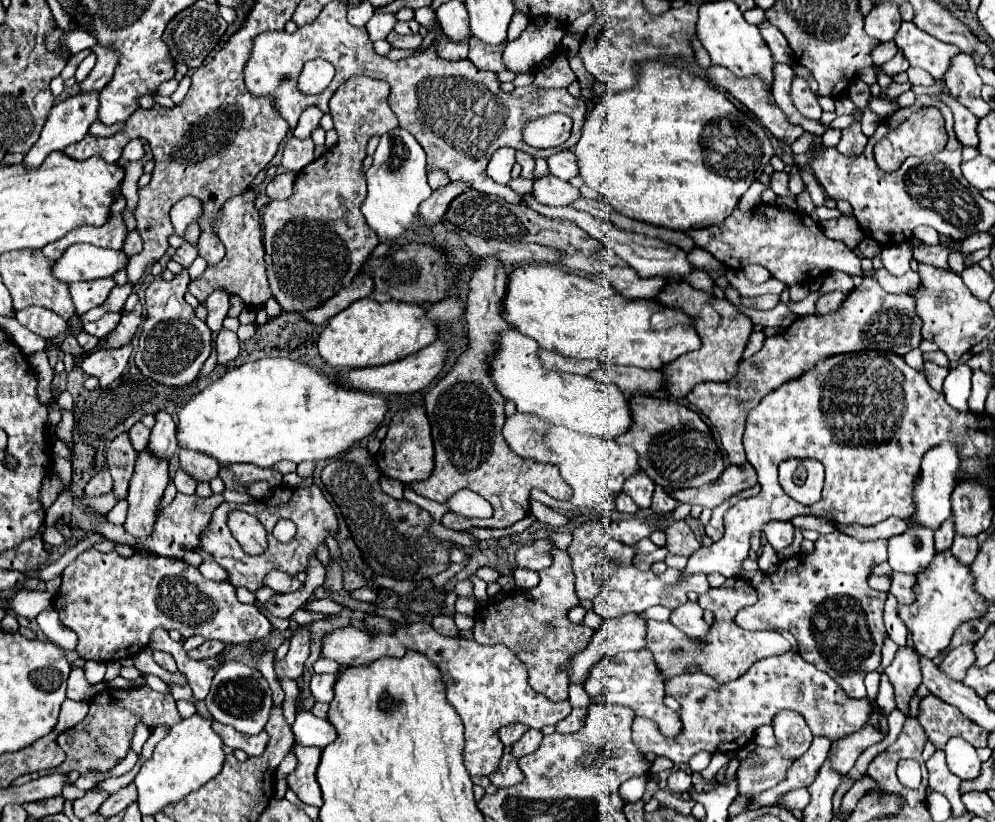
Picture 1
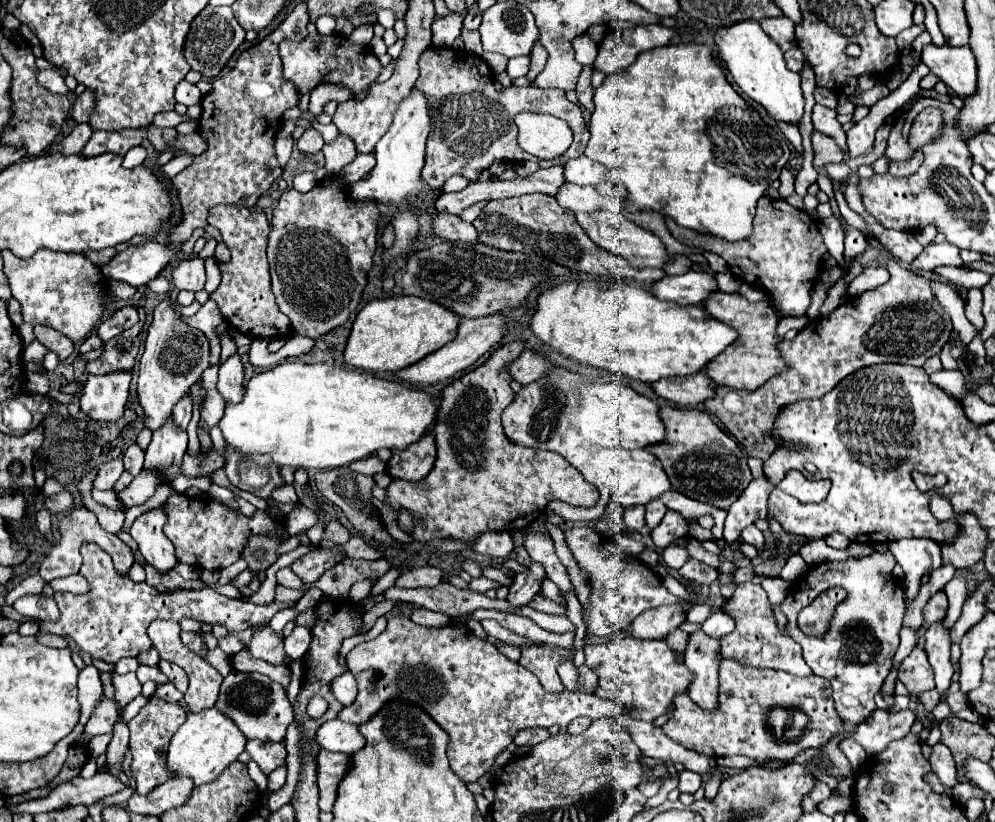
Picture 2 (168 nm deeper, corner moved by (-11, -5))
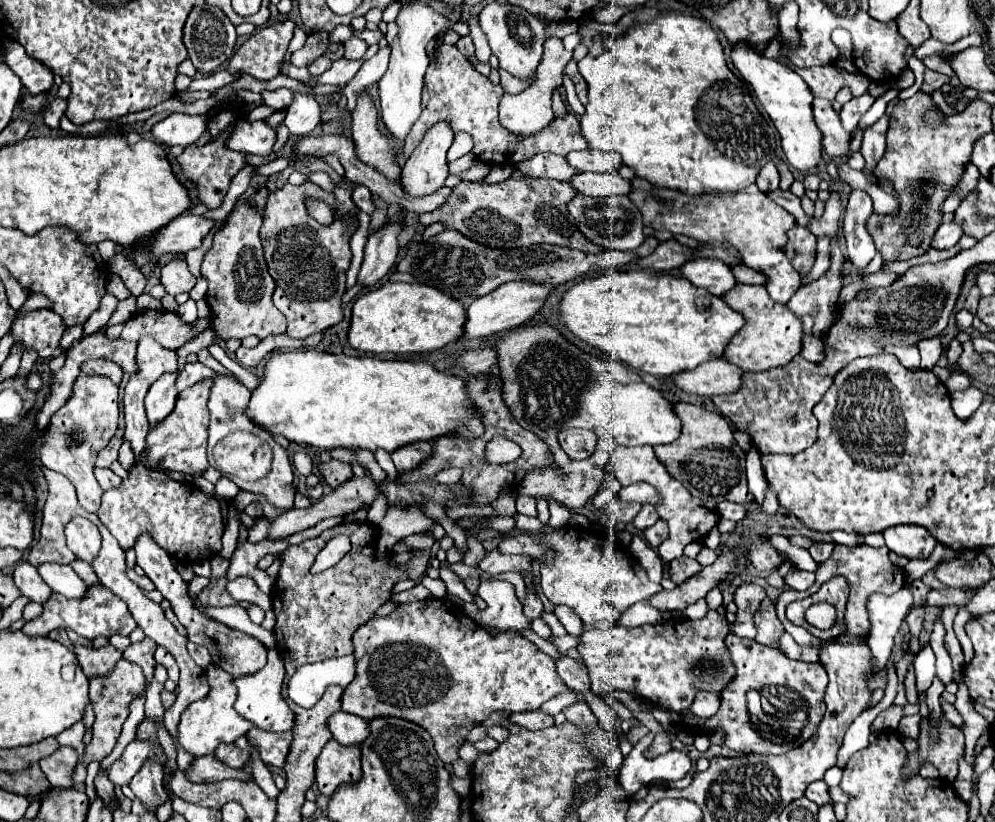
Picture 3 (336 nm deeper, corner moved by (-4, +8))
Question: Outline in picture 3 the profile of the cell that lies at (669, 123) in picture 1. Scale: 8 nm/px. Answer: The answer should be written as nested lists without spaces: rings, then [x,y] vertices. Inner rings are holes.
[[[664,13],[652,23],[632,25],[622,37],[598,37],[578,67],[588,83],[588,105],[580,117],[588,147],[618,151],[622,165],[654,187],[678,189],[684,195],[736,195],[756,181],[766,161],[772,161],[774,125],[758,111],[748,85],[728,69],[716,31],[700,17]]]

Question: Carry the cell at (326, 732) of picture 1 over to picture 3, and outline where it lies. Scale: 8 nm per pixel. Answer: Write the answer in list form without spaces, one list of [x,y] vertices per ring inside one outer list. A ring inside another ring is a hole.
[[[338,711],[328,717],[328,729],[332,739],[336,739],[340,745],[358,745],[370,735],[368,723],[358,715],[348,715],[346,711]]]

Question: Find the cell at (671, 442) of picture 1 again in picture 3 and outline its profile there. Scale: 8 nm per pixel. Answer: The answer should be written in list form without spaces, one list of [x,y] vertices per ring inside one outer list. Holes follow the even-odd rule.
[[[676,403],[674,411],[682,421],[680,439],[676,439],[676,443],[654,447],[656,457],[662,461],[666,471],[698,499],[712,499],[714,503],[752,501],[746,485],[746,453],[734,441],[728,421],[718,413],[690,403]]]

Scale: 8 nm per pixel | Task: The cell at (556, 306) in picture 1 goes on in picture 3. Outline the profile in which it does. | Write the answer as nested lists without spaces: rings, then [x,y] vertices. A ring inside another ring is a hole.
[[[608,271],[602,277],[588,277],[562,293],[558,317],[584,343],[600,349],[614,361],[622,361],[632,369],[670,377],[674,373],[694,369],[704,361],[720,359],[724,347],[744,325],[742,315],[730,309],[722,297],[694,287],[684,277],[652,271]]]

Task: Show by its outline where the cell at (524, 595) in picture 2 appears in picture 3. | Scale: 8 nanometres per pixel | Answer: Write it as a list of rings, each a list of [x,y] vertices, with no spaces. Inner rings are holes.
[[[484,581],[478,587],[478,595],[486,601],[486,609],[484,611],[476,610],[474,612],[474,610],[465,610],[465,605],[462,607],[464,613],[476,623],[496,627],[496,629],[516,629],[516,631],[524,631],[524,629],[530,627],[530,619],[524,617],[522,603],[518,601],[512,583],[508,583],[508,581],[492,581],[492,583]]]

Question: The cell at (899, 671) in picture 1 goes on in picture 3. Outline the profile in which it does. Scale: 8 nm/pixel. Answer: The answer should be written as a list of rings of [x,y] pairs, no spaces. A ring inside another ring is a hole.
[[[912,609],[906,617],[906,623],[910,627],[910,637],[918,637],[922,631],[922,621],[924,621],[924,609]]]

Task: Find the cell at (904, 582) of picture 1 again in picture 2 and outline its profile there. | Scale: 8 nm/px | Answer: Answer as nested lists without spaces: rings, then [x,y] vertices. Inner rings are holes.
[[[937,592],[935,596],[931,596],[931,600],[927,602],[923,614],[925,614],[927,624],[943,620],[943,616],[947,614],[947,596],[943,592]]]

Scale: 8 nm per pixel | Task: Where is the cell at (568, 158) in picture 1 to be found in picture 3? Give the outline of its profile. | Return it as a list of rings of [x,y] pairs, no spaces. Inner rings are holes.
[[[582,149],[582,151],[572,151],[566,155],[566,161],[570,167],[576,171],[618,171],[622,165],[620,155],[616,151],[596,151],[596,149]]]

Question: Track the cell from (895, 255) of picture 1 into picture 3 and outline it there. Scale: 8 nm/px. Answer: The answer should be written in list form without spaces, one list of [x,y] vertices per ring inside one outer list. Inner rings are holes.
[[[944,223],[936,229],[936,235],[932,237],[932,247],[934,249],[950,249],[958,243],[962,237],[962,229],[954,223]]]

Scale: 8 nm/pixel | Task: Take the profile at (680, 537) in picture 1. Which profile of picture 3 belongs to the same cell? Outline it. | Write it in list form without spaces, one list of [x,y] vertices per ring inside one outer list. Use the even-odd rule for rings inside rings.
[[[682,557],[682,559],[674,559],[670,561],[670,577],[672,581],[678,585],[682,581],[686,581],[688,577],[696,575],[702,571],[702,565],[696,561],[696,559],[688,559],[688,557]]]

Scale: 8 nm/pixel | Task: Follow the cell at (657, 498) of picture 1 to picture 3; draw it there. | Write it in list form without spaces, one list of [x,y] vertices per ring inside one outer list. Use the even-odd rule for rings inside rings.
[[[656,521],[652,527],[648,527],[648,531],[644,531],[642,533],[644,535],[644,539],[648,541],[648,545],[652,547],[652,549],[658,549],[660,547],[660,543],[668,537],[668,525],[666,525],[666,521]]]

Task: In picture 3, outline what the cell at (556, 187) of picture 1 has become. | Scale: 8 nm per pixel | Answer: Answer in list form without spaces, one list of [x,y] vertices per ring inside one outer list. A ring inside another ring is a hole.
[[[618,171],[612,173],[576,173],[570,179],[576,193],[588,197],[610,197],[610,195],[628,195],[630,183],[624,181]]]

